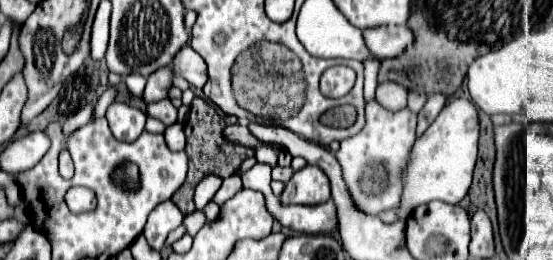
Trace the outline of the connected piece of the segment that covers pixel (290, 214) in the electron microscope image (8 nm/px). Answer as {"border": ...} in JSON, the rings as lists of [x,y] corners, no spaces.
{"border":[[[274,193],[266,195],[266,207],[274,219],[296,233],[310,233],[310,235],[330,235],[338,231],[336,221],[336,205],[332,199],[320,205],[280,205],[274,199]]]}

